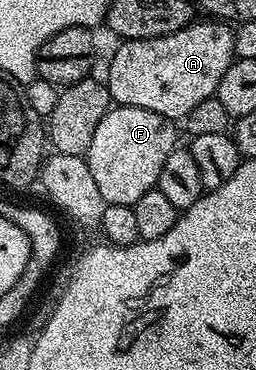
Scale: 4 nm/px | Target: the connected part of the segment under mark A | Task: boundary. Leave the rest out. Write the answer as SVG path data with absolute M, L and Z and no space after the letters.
M195 20L190 26L169 36L132 42L120 41L105 75L112 103L116 106L145 108L172 120L183 120L189 112L193 112L193 108L197 108L197 104L201 104L201 100L212 97L218 91L221 76L225 76L225 72L236 59L235 35L232 27L222 20L203 21L207 22Z

